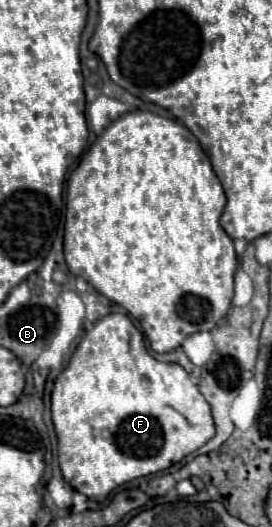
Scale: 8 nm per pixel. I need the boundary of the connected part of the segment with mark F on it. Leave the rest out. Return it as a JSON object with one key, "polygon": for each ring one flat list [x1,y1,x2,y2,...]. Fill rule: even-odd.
{"polygon":[[107,314,99,318,79,342,69,364,55,378,51,392,51,414,59,438,59,466,65,482,87,498,105,502,121,484,161,472,209,442,215,434,215,424,211,408,199,392,200,378,189,378,179,364,155,360,129,316]]}

